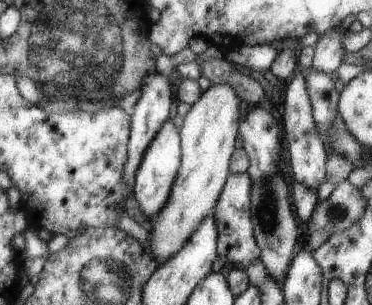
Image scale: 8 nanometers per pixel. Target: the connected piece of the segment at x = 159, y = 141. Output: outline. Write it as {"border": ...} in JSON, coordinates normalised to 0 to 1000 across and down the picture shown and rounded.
{"border":[[[462,390],[441,397],[441,410],[430,416],[430,430],[419,436],[419,449],[403,462],[403,475],[387,495],[387,515],[371,541],[366,580],[360,587],[358,646],[371,659],[379,705],[390,711],[390,741],[401,744],[401,728],[425,692],[435,692],[435,679],[446,675],[446,659],[457,649],[457,620],[476,587],[484,541],[484,443],[478,423],[468,416]]]}

